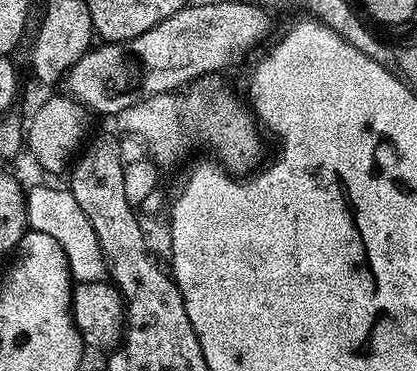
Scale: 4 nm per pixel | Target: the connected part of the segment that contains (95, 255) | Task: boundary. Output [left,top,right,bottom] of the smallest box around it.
[25,185,108,283]

